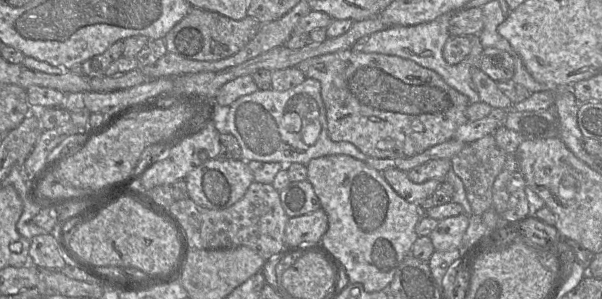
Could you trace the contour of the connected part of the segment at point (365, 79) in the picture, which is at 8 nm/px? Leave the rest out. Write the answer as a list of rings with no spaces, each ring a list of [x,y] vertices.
[[[349,49],[304,60],[296,67],[306,78],[320,82],[329,138],[334,142],[350,142],[371,158],[417,155],[434,145],[451,140],[456,130],[469,120],[466,115],[471,104],[468,97],[449,86],[433,70],[409,59]]]

